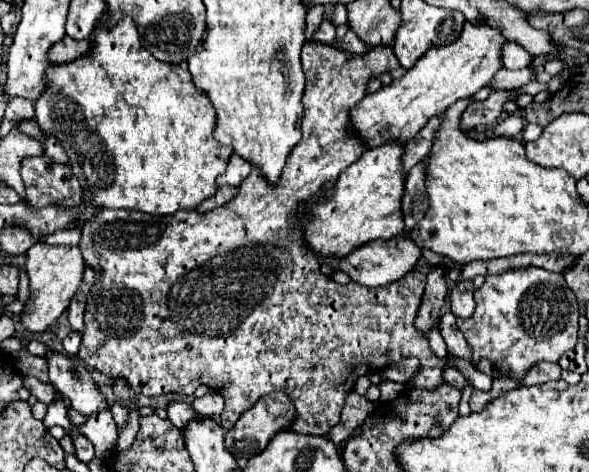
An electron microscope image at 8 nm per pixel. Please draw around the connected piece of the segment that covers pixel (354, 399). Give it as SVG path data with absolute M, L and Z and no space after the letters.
M352 391L352 393L348 395L346 409L342 411L340 423L328 431L328 437L330 437L334 443L342 443L344 439L348 439L348 437L364 423L364 419L366 419L372 411L376 411L376 407L378 407L378 403L368 401L366 397L362 397L362 395L358 395L356 391Z

